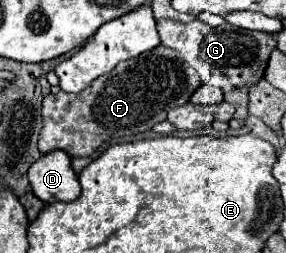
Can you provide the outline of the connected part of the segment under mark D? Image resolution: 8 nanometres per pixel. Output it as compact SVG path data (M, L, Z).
M52 151L42 155L28 169L28 179L32 185L32 193L42 199L46 205L56 201L74 201L80 197L78 175L72 169L66 151Z

